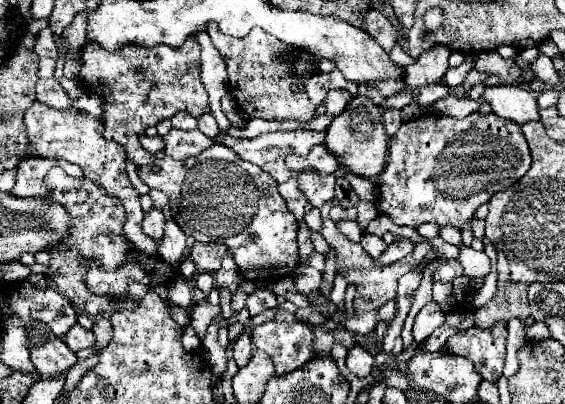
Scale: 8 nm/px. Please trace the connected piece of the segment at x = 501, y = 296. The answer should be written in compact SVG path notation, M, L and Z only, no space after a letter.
M502 250L498 252L498 290L492 300L482 304L480 308L474 308L470 302L456 302L456 308L464 308L466 316L474 318L474 326L478 328L490 328L496 322L508 322L512 318L518 318L524 322L530 316L530 306L526 298L526 284L514 284L510 280L508 260Z

